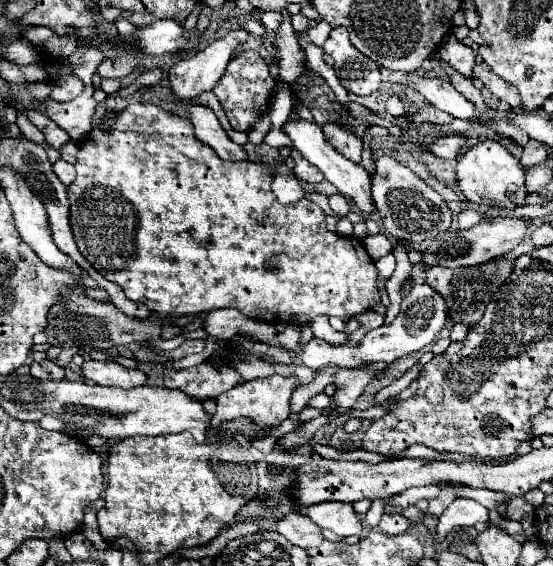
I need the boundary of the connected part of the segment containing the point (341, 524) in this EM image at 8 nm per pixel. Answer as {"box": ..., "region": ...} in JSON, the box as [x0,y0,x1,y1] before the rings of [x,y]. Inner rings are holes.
{"box":[305,502,361,536],"region":[[[325,502],[305,508],[305,514],[321,528],[333,530],[337,536],[353,536],[361,532],[361,518],[355,514],[353,506],[345,502]]]}

